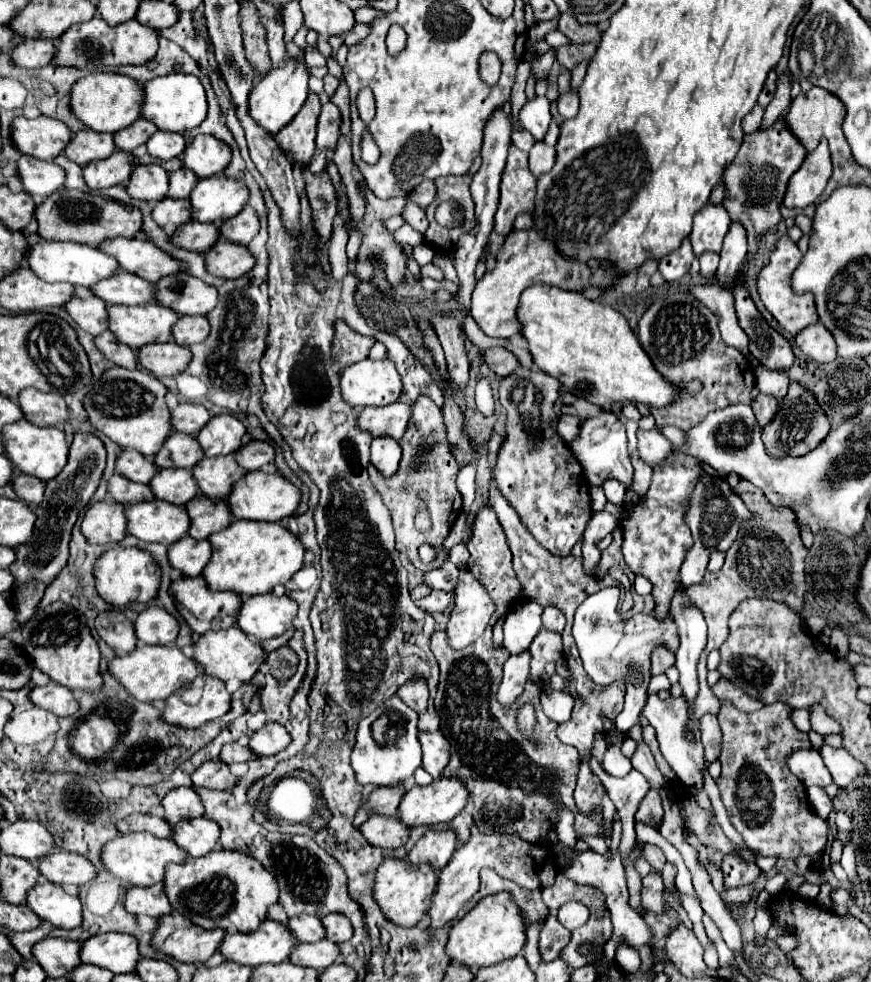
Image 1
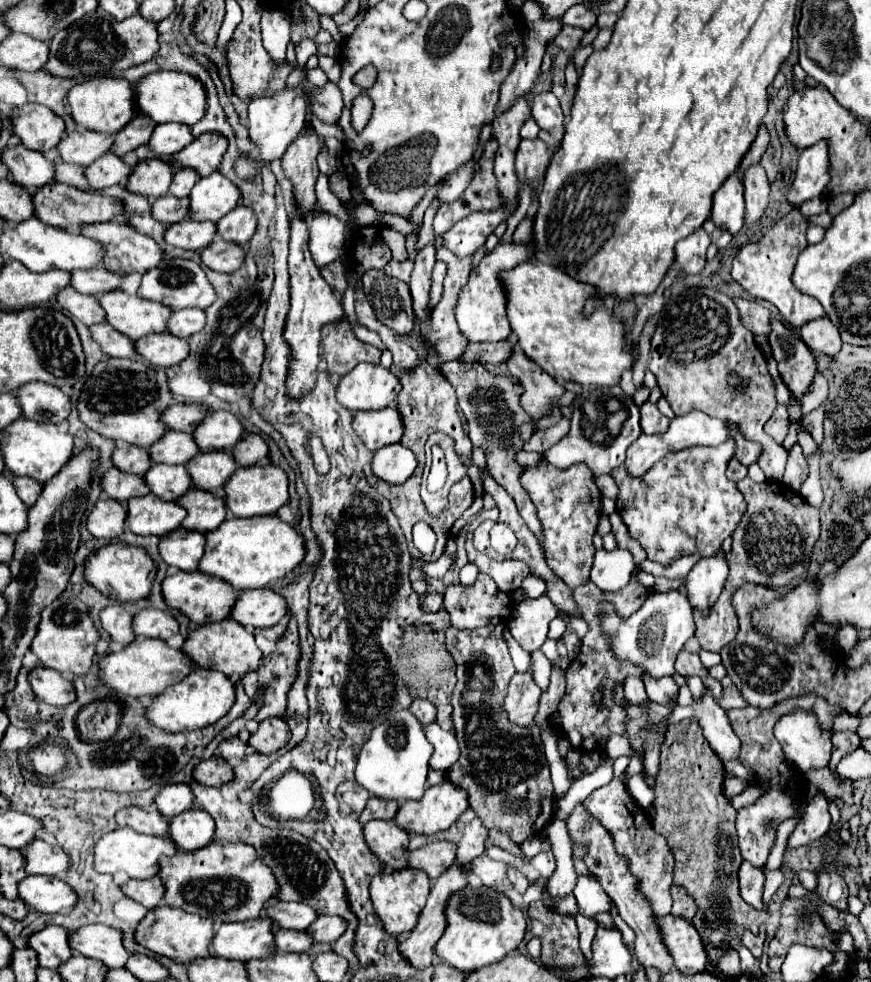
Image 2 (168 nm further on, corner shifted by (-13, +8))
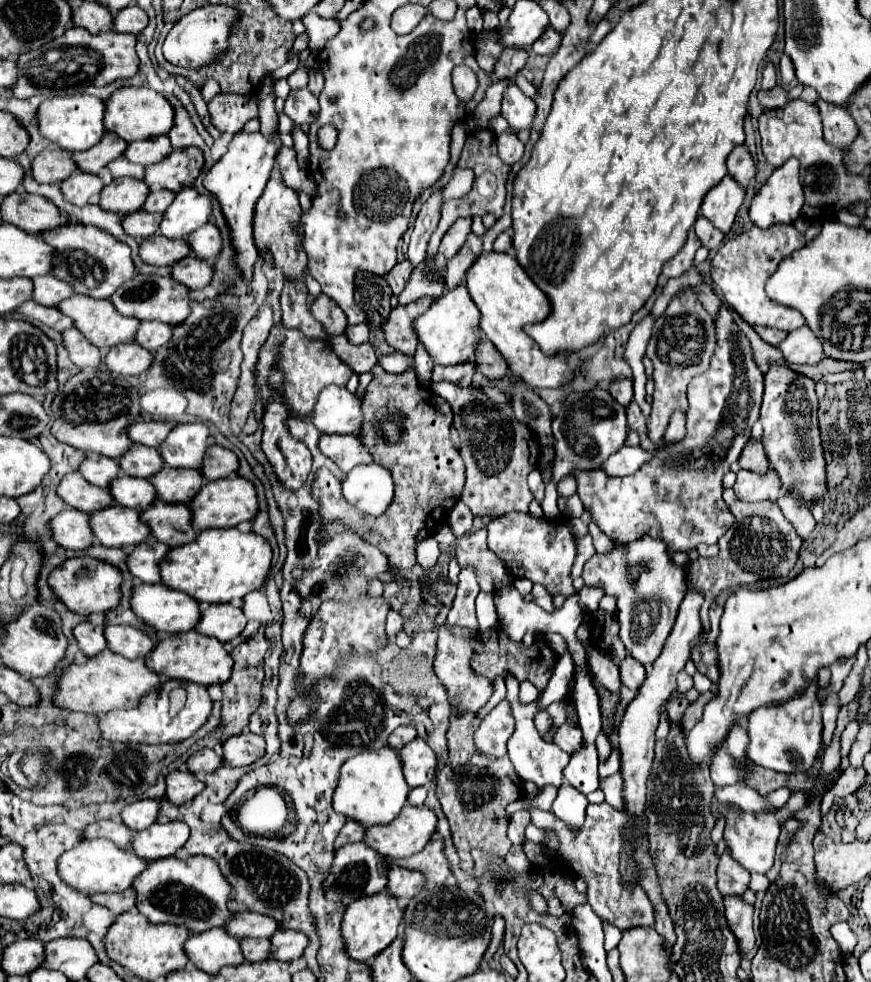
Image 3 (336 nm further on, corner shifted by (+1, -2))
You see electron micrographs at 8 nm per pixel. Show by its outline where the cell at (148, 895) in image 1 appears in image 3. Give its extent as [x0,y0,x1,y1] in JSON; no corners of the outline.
[90,888,136,916]

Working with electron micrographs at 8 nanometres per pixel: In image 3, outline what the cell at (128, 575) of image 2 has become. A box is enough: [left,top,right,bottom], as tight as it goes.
[48,558,122,614]

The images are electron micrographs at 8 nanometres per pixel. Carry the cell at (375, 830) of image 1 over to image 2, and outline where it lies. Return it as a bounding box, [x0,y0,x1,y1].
[364,820,408,870]

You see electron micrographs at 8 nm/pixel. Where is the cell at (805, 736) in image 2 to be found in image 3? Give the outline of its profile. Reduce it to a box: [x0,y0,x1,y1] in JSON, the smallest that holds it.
[748,676,822,774]

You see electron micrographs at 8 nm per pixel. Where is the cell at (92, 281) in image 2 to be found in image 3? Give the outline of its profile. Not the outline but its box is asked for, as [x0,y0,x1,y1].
[34,276,74,306]

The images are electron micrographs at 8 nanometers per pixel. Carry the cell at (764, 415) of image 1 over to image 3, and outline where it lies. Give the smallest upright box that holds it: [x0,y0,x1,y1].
[738,438,770,474]

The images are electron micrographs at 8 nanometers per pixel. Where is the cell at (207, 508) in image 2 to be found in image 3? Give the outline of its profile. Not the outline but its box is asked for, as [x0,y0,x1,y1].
[142,500,198,548]

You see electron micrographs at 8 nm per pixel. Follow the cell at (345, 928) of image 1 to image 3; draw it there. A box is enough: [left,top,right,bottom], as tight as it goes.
[270,930,306,962]

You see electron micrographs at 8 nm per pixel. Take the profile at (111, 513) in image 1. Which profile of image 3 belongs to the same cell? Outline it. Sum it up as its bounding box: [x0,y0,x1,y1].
[52,508,94,550]

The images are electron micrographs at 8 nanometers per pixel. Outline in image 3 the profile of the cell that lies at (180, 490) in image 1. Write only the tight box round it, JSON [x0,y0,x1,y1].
[110,474,156,510]

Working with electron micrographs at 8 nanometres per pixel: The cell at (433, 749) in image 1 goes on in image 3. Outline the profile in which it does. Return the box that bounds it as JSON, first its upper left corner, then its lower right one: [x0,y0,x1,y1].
[400,738,438,786]

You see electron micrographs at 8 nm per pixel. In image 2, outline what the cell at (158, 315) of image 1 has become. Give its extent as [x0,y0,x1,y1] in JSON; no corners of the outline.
[98,290,172,342]

